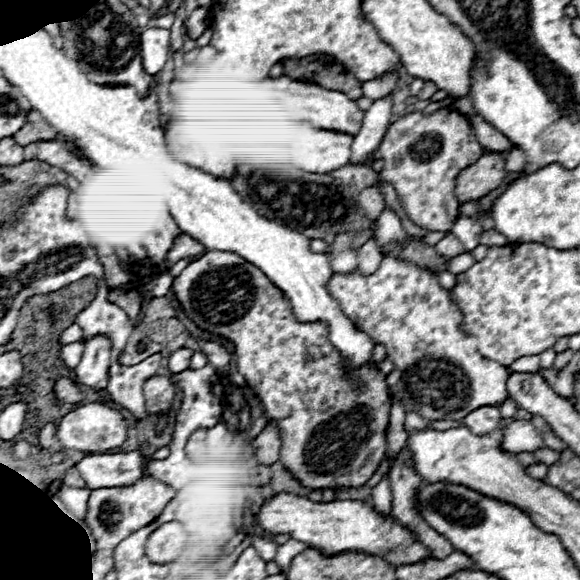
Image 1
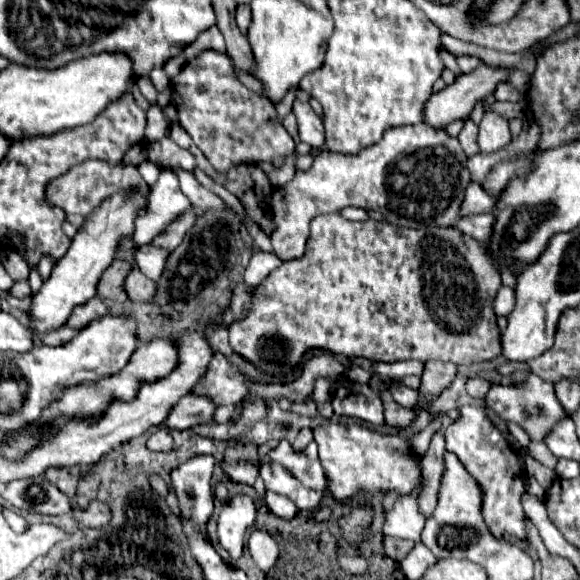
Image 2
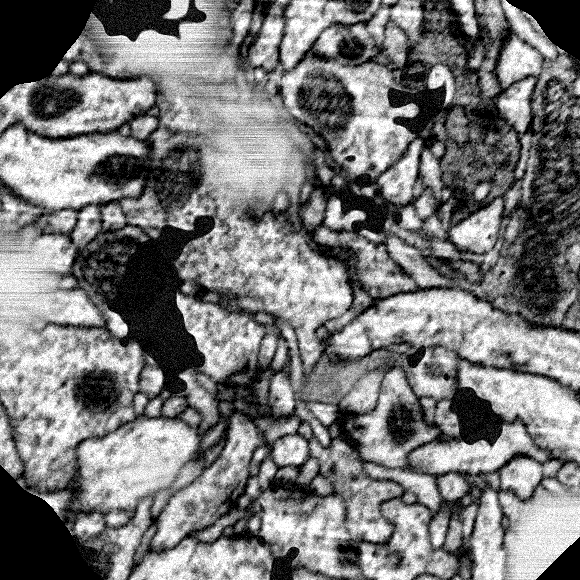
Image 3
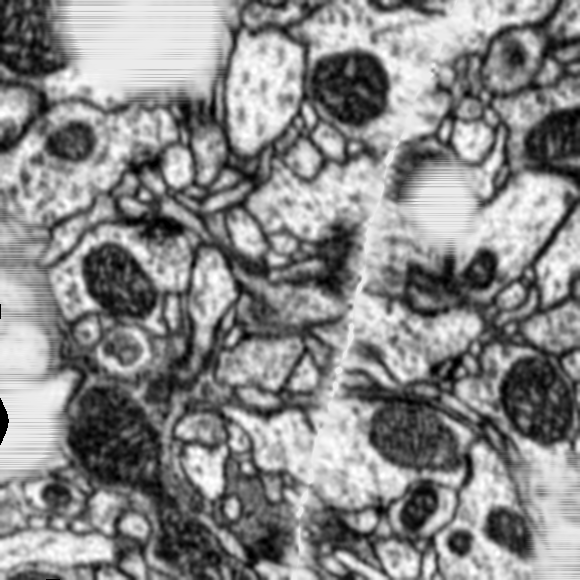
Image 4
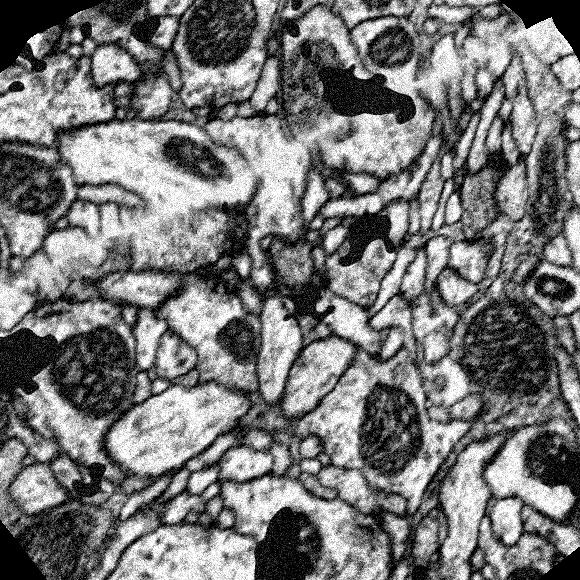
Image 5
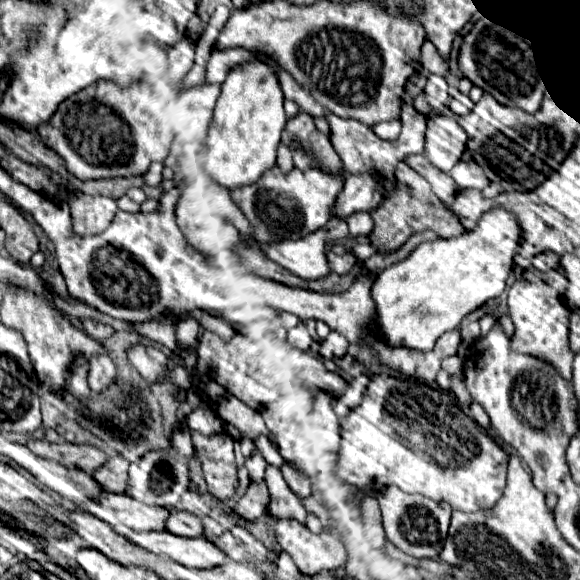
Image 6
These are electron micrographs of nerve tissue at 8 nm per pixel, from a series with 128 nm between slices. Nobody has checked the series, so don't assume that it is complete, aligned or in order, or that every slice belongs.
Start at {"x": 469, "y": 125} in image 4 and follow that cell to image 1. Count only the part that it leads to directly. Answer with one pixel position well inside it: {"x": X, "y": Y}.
{"x": 520, "y": 437}

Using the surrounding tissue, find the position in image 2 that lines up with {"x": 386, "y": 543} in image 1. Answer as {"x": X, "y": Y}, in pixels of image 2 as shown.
{"x": 561, "y": 280}

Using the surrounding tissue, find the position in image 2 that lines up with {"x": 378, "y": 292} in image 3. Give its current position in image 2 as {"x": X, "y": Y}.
{"x": 227, "y": 352}

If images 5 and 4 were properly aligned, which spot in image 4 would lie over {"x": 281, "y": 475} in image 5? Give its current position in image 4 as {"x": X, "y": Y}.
{"x": 150, "y": 167}

